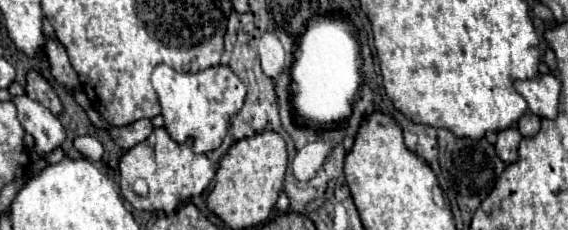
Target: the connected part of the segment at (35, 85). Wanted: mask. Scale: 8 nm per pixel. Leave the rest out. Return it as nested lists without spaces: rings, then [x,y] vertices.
[[[36,71],[28,73],[26,93],[28,93],[32,99],[40,101],[44,107],[48,107],[56,117],[64,113],[64,107],[62,107],[62,103],[60,103],[60,99],[58,99],[58,95],[56,95],[56,93],[54,93],[54,89],[50,87],[50,83],[48,83],[46,79],[42,79]]]

